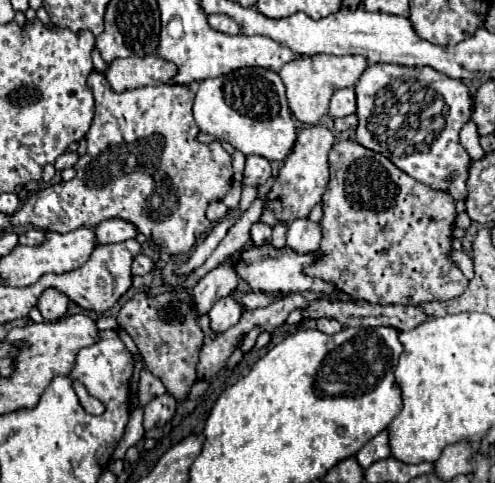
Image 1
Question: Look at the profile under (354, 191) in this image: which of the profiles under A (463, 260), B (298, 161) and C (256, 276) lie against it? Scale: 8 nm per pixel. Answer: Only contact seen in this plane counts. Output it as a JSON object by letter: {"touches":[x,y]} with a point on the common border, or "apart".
{"A":{"touches":[460,270]},"B":{"touches":[328,170]},"C":{"touches":[319,277]}}

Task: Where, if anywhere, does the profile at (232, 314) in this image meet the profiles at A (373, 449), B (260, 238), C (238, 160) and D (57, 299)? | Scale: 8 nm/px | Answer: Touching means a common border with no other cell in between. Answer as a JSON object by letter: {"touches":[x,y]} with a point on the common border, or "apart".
{"A":"apart","B":"apart","C":"apart","D":"apart"}

